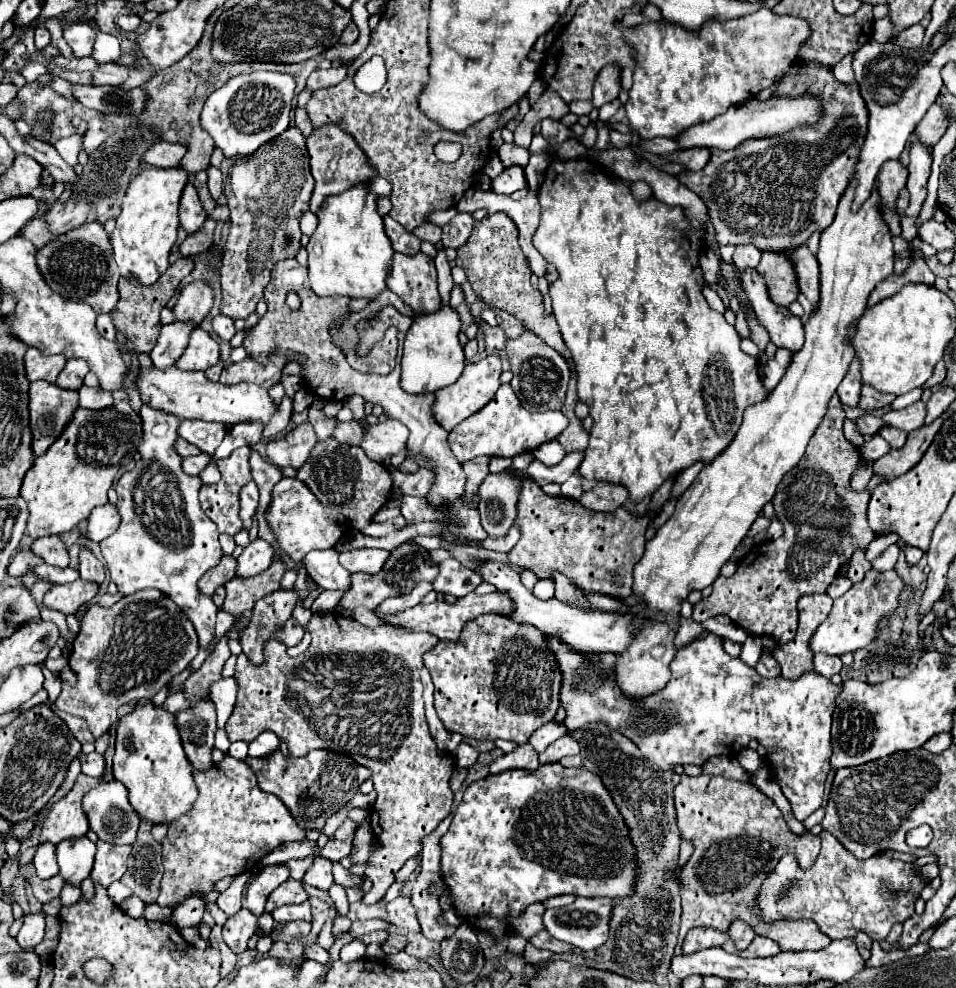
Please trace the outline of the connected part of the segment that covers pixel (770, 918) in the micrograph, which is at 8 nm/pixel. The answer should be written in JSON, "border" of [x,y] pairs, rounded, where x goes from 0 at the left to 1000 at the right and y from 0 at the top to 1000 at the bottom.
{"border":[[[861,840],[859,862],[853,874],[842,881],[836,879],[829,864],[821,864],[798,891],[792,903],[792,919],[798,933],[850,931],[869,951],[894,949],[899,943],[905,943],[911,951],[919,953],[928,949],[934,935],[945,934],[957,924],[957,913],[963,909],[970,893],[963,887],[963,879],[924,864],[899,870],[871,844]]]}

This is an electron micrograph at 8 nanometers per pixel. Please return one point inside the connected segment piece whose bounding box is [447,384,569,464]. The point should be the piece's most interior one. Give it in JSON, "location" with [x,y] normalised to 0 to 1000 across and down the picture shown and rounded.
{"location":[526,433]}

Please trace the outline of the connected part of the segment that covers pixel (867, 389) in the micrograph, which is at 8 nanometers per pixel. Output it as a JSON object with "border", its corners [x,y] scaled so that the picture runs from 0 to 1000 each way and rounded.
{"border":[[[901,391],[901,403],[899,403],[896,413],[901,413],[903,417],[911,417],[911,415],[919,415],[919,413],[930,411],[934,405],[936,403],[932,403],[930,399],[919,399],[911,391]]]}

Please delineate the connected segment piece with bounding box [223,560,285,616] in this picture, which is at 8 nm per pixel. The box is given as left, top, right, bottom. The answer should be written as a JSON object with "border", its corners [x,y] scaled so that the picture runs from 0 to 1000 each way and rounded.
{"border":[[[288,567],[275,581],[269,581],[267,585],[244,585],[242,589],[235,591],[237,595],[237,605],[233,611],[233,617],[240,621],[250,623],[256,617],[263,617],[269,607],[275,603],[292,597],[292,589],[298,581],[298,573]]]}

